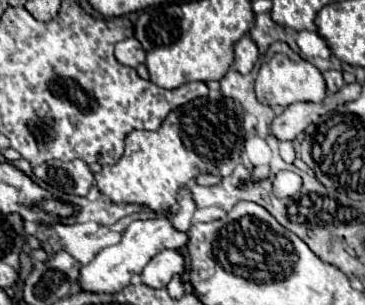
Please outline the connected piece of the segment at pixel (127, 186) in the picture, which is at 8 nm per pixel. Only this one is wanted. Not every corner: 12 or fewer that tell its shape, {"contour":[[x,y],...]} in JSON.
{"contour":[[196,98],[130,132],[96,186],[154,212],[198,174],[232,174],[240,106]]}

